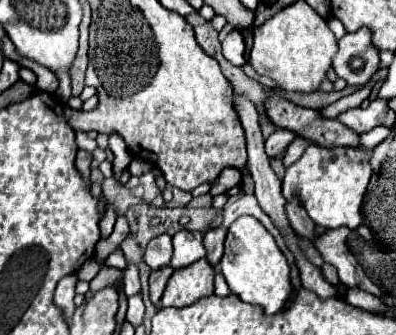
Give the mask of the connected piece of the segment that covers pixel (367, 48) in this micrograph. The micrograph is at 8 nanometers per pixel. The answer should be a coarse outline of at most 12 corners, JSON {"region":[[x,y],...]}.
{"region":[[370,29],[338,41],[334,71],[362,87],[378,71]]}

